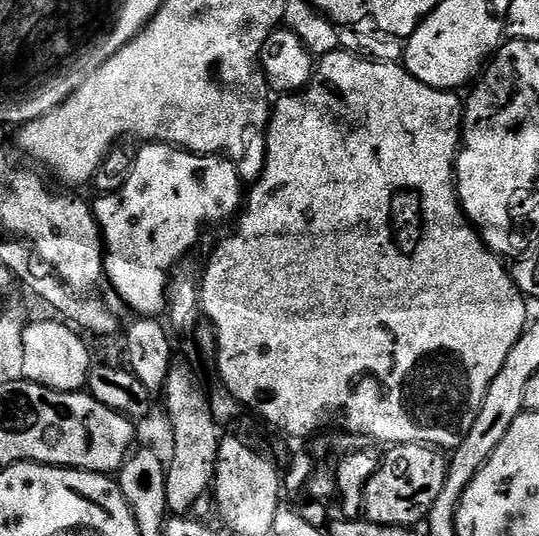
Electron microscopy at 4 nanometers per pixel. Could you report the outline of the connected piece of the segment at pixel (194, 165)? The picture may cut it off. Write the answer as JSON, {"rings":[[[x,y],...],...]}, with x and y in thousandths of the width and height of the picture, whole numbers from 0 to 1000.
{"rings":[[[273,263],[250,289],[243,321],[234,321],[224,354],[174,373],[173,392],[184,427],[191,433],[191,502],[197,526],[250,578],[258,591],[295,591],[314,571],[314,509],[323,507],[349,481],[369,453],[369,437],[382,416],[406,416],[429,401],[436,364],[421,334],[438,332],[438,306],[388,289],[364,289],[315,267]]]}

